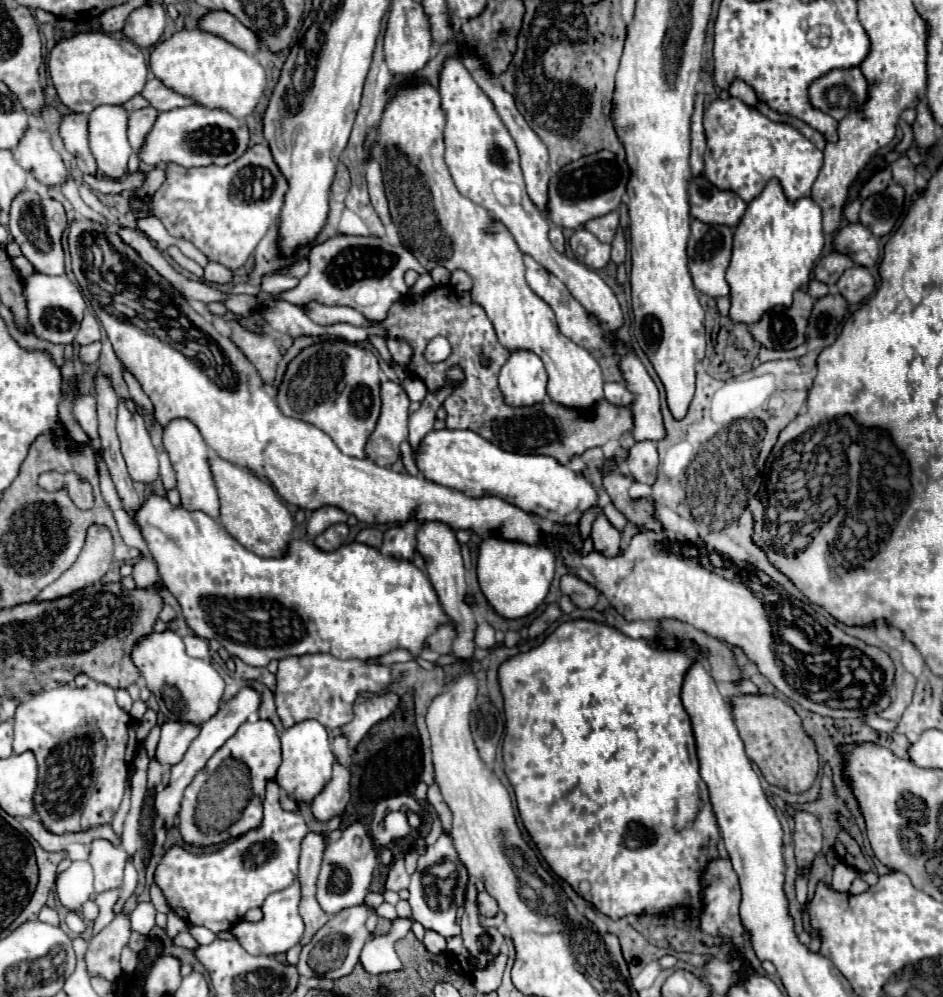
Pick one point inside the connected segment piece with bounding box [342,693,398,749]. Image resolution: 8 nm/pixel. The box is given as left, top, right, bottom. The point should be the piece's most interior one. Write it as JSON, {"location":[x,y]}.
{"location":[374,709]}

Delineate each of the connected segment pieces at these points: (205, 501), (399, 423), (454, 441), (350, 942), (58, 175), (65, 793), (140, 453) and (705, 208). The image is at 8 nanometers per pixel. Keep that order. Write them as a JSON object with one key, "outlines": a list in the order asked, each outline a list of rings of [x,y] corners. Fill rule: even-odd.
{"outlines":[[[[172,419],[166,427],[164,427],[164,435],[162,435],[162,443],[164,449],[172,461],[172,467],[176,471],[176,487],[180,491],[182,497],[182,505],[192,509],[200,509],[204,513],[208,513],[210,517],[218,517],[218,493],[216,487],[212,483],[212,475],[208,469],[208,457],[210,457],[210,447],[206,445],[200,429],[188,421],[188,419]]],[[[382,383],[382,413],[372,433],[366,453],[380,467],[390,467],[400,459],[400,443],[408,437],[410,399],[400,383]]],[[[430,431],[414,451],[420,473],[438,485],[464,491],[472,497],[496,495],[542,521],[578,523],[580,515],[598,503],[598,491],[582,477],[576,477],[566,465],[546,455],[512,455],[480,439],[474,431]]],[[[356,905],[350,909],[344,909],[336,913],[316,935],[314,939],[302,947],[302,955],[298,961],[298,971],[304,977],[310,977],[310,969],[316,977],[328,977],[328,979],[340,979],[344,975],[350,975],[352,969],[358,963],[358,955],[364,947],[364,943],[370,937],[370,931],[366,929],[366,919],[374,911],[372,905]]],[[[30,125],[22,135],[16,147],[16,157],[42,185],[60,185],[68,175],[60,155],[50,143],[50,137],[34,125]]],[[[104,683],[88,687],[58,685],[18,705],[14,717],[14,753],[34,751],[38,759],[36,817],[52,833],[82,831],[112,821],[124,795],[128,761],[138,751],[134,727],[136,721],[118,707],[114,689]],[[104,735],[108,735],[108,755],[104,755]]],[[[130,397],[118,401],[116,431],[130,477],[142,483],[154,481],[158,477],[158,451],[152,445],[144,417]]],[[[704,175],[688,181],[690,217],[708,225],[734,227],[746,211],[746,203],[732,191],[720,191]]]]}

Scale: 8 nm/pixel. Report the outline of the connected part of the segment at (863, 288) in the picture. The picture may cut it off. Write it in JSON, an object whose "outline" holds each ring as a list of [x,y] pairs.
{"outline":[[[854,265],[852,269],[844,271],[836,287],[848,303],[862,303],[874,291],[874,277],[866,267]]]}

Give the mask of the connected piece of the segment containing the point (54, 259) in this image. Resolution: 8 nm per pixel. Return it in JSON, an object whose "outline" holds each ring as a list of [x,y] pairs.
{"outline":[[[24,189],[14,197],[10,205],[10,235],[22,249],[22,255],[34,265],[36,271],[46,275],[64,275],[64,249],[62,249],[62,233],[68,227],[66,211],[60,201],[50,199],[48,195],[40,195],[38,191]]]}

